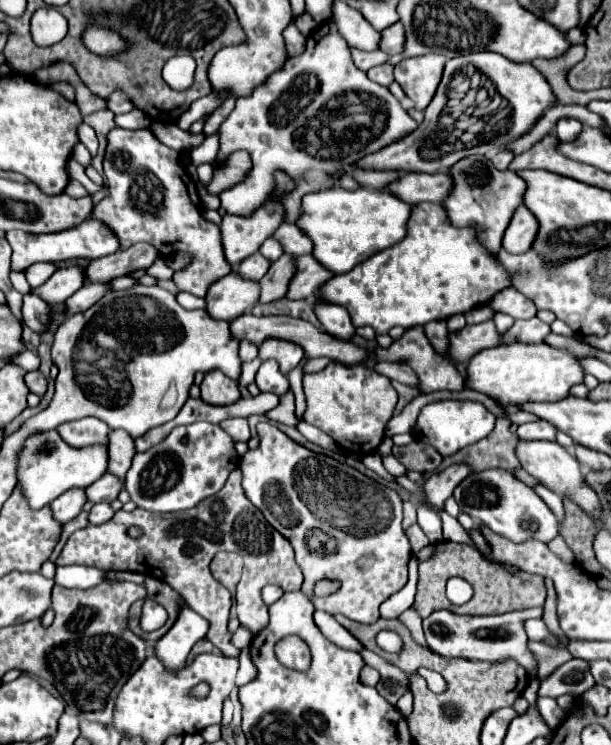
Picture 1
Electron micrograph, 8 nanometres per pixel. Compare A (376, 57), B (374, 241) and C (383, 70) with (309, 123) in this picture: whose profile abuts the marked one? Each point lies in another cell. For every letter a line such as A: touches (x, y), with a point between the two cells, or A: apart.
A: touches (354, 62)
B: touches (309, 193)
C: touches (375, 81)

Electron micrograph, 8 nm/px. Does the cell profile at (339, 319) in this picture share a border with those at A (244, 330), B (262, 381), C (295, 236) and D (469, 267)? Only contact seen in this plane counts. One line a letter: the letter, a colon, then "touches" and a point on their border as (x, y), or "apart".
A: touches (334, 336)
B: apart
C: apart
D: touches (342, 307)

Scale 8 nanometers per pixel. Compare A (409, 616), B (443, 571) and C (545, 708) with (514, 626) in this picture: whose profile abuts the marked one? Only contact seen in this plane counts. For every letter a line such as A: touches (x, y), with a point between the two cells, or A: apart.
A: touches (423, 633)
B: touches (480, 615)
C: apart

